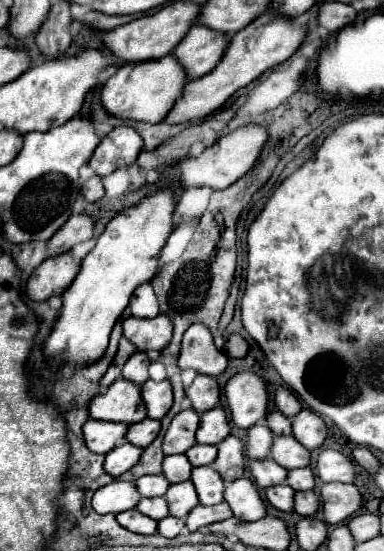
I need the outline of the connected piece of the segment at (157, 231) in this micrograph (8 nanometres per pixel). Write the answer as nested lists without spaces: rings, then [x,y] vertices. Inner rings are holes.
[[[161,187],[137,205],[117,213],[107,223],[105,231],[97,237],[97,245],[83,259],[79,275],[63,293],[61,315],[43,345],[53,367],[61,361],[87,365],[103,355],[109,343],[109,333],[125,311],[129,297],[139,285],[151,281],[157,273],[161,249],[175,229],[173,213],[175,193],[169,187]]]

